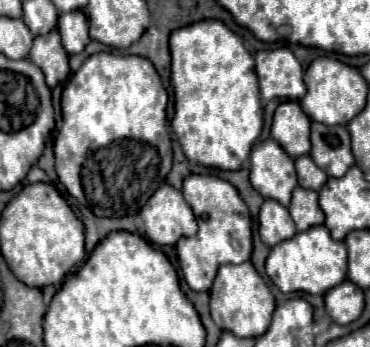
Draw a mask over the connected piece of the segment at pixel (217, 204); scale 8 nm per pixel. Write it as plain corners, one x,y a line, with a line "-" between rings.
188,175
184,179
182,195
192,207
198,233
194,237
182,237
178,241
178,261
184,271
184,279
192,291
208,291
216,271
226,263
244,263
252,255
252,219
246,203
240,199
234,185
214,175

